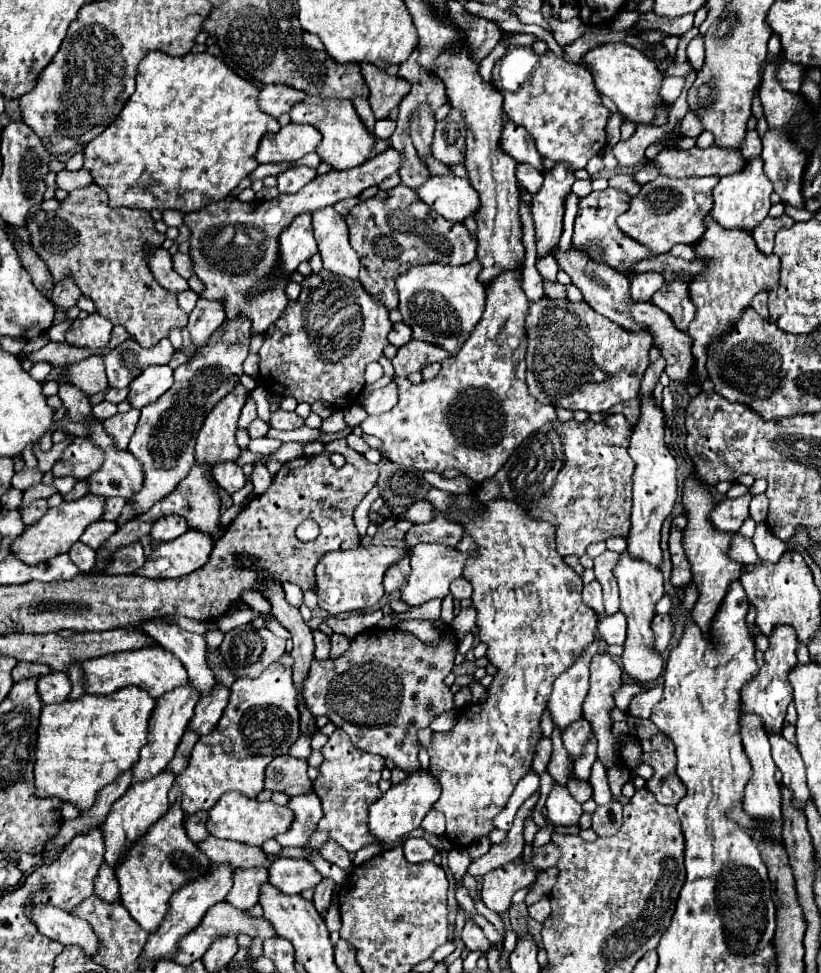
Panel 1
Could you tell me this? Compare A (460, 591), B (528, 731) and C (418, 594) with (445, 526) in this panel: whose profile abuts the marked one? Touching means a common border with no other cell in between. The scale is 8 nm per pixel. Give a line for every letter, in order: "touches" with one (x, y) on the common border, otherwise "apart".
A: apart
B: touches (461, 524)
C: touches (434, 542)

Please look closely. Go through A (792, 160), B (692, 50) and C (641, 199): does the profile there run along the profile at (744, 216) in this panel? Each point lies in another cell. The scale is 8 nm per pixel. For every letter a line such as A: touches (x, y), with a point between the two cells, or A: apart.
A: touches (765, 173)
B: apart
C: touches (712, 195)

